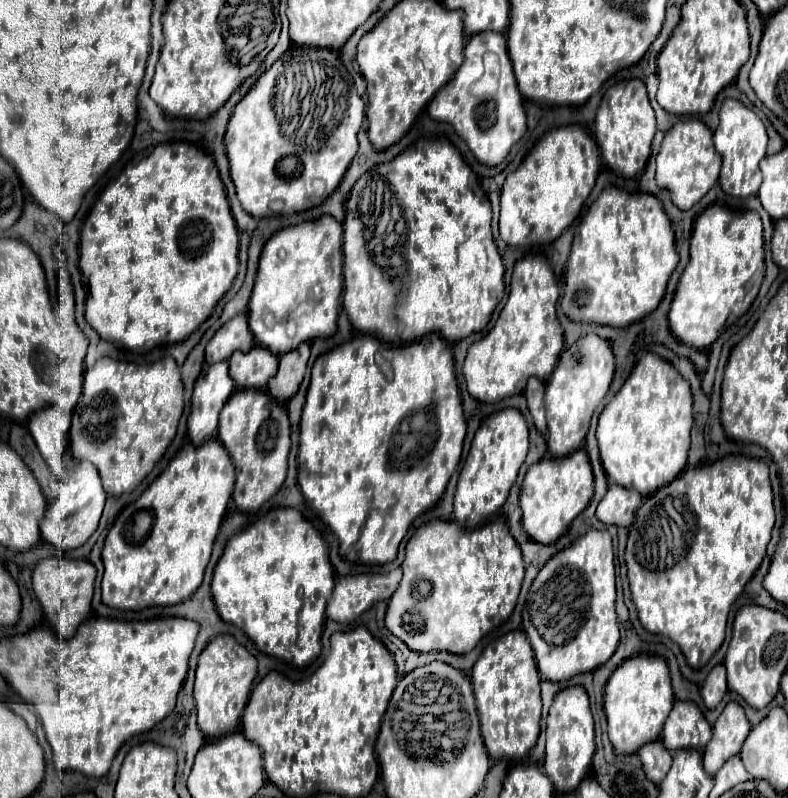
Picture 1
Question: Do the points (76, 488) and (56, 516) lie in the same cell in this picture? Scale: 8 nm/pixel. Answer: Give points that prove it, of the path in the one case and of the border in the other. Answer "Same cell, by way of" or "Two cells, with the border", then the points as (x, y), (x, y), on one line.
Same cell, by way of (56, 515)

